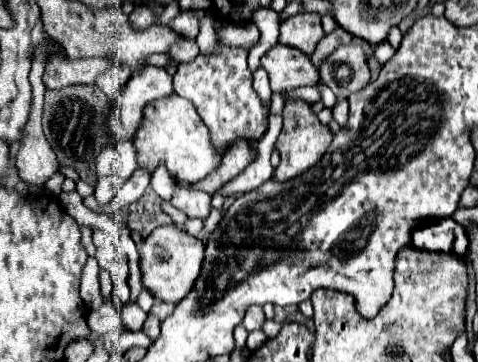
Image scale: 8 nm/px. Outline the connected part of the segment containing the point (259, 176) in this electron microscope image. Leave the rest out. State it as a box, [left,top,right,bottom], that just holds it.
[222,114,282,196]

